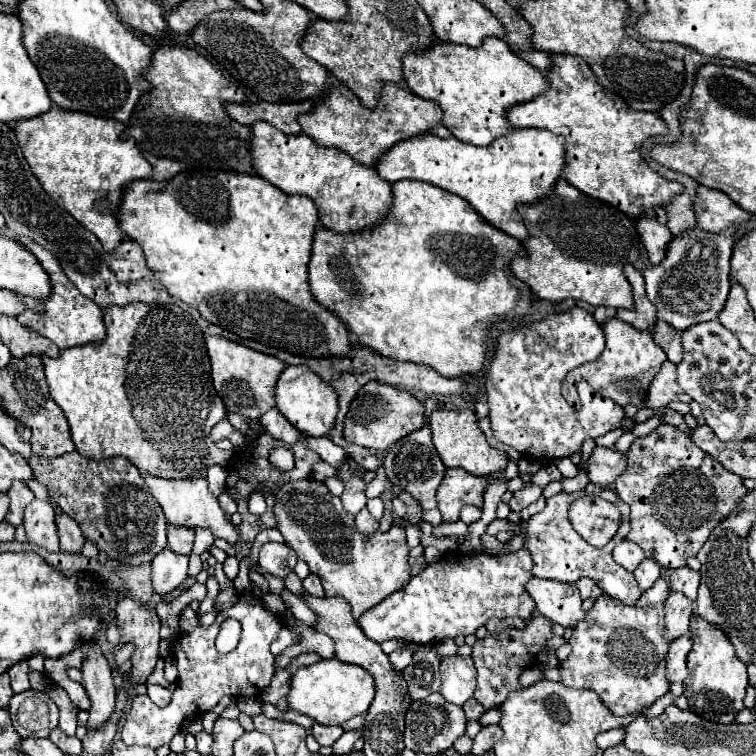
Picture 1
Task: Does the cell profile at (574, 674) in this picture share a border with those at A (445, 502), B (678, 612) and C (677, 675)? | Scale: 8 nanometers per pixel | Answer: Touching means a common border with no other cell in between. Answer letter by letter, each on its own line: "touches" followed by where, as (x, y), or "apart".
A: apart
B: touches (663, 618)
C: touches (665, 663)

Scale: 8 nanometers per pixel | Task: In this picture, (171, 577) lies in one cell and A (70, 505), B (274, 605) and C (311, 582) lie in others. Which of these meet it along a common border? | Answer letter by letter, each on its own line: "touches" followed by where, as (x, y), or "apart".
A: touches (157, 553)
B: apart
C: apart

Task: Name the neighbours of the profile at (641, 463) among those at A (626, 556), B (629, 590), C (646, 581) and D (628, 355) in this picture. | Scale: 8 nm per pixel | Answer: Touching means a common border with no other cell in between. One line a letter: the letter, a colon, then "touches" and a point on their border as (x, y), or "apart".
A: touches (637, 545)
B: touches (627, 506)
C: touches (654, 561)
D: apart

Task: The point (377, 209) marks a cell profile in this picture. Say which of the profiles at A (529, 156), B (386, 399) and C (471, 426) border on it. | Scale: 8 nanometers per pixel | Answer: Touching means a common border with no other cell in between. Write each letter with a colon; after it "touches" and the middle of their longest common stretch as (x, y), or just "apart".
A: touches (380, 176)
B: apart
C: apart

